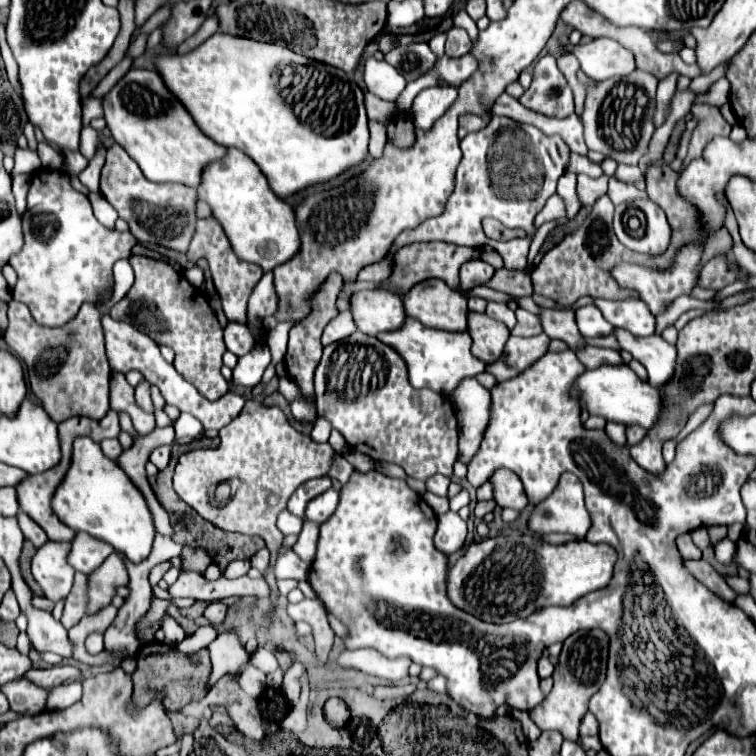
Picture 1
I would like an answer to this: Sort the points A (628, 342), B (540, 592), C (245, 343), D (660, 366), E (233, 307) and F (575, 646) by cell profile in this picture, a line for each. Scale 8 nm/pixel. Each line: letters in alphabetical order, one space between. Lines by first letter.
A D
B
C
E
F

